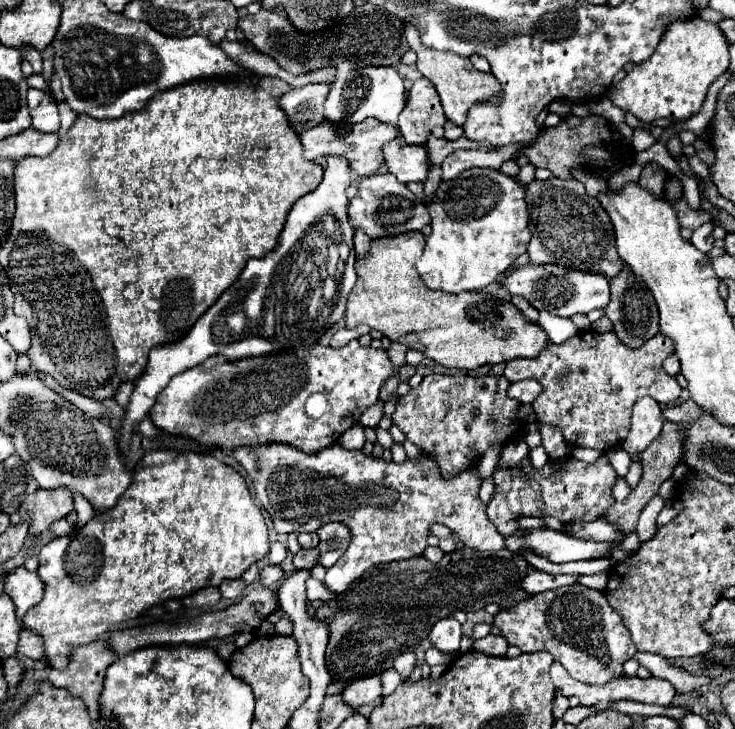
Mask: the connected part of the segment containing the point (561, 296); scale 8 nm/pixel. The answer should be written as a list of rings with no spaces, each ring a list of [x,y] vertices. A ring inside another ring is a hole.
[[[525,264],[509,272],[499,282],[511,296],[525,298],[533,308],[547,310],[561,318],[575,314],[589,314],[591,310],[605,308],[609,304],[609,282],[601,274],[587,274],[557,264]]]

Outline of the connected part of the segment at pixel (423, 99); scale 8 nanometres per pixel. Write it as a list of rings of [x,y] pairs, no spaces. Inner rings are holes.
[[[419,78],[411,86],[409,104],[399,116],[399,128],[407,144],[423,146],[433,126],[445,124],[445,112],[433,84],[427,78]]]

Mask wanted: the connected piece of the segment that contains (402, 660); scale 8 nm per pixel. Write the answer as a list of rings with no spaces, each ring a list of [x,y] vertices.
[[[403,652],[399,658],[395,658],[395,664],[393,668],[399,670],[401,674],[411,674],[413,668],[417,666],[417,658],[415,658],[415,652]]]

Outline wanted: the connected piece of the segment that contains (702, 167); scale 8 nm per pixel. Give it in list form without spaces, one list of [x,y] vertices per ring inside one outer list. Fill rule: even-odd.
[[[691,156],[691,158],[689,158],[689,166],[691,166],[691,170],[693,170],[697,176],[707,178],[707,180],[711,178],[711,176],[709,176],[709,166],[707,166],[707,164],[703,164],[697,156]]]

